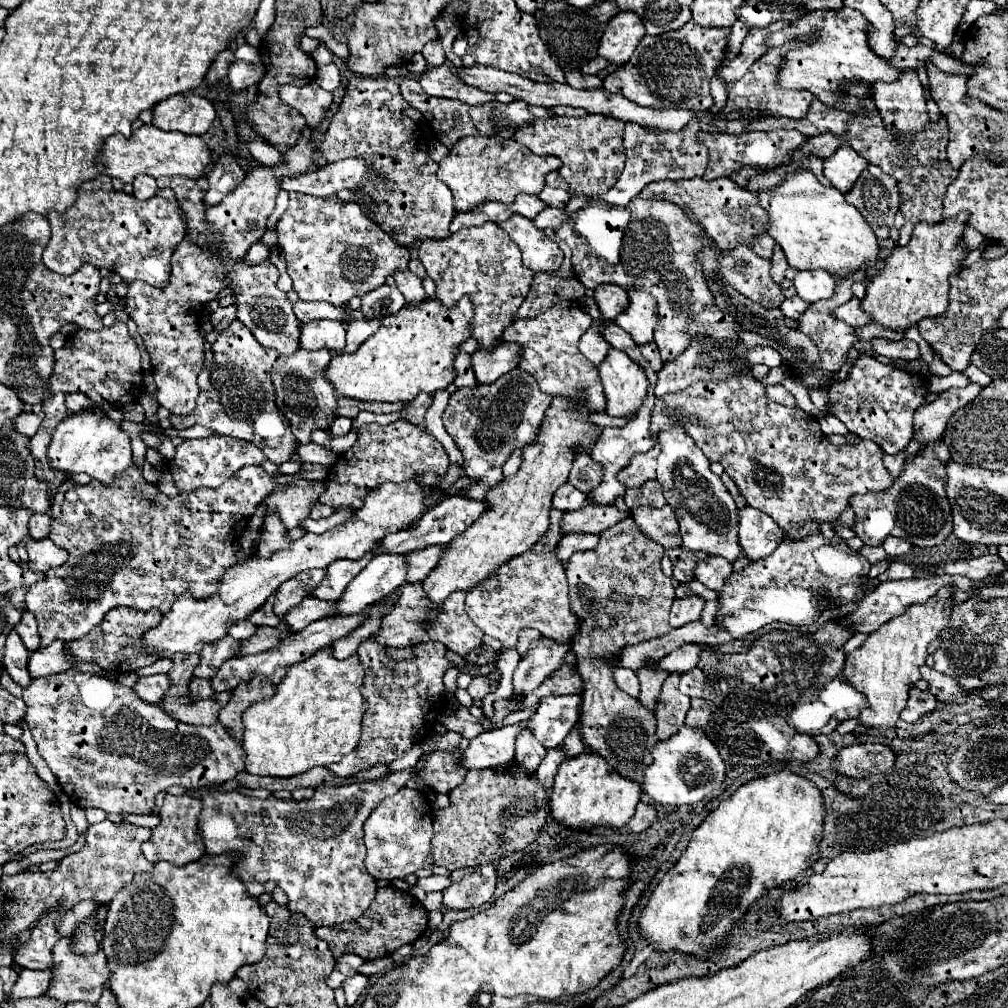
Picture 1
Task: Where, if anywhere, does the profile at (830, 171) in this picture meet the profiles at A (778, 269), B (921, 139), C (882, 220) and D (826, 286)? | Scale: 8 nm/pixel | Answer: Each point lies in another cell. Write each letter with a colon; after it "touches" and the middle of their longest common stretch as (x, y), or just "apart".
A: apart
B: touches (858, 153)
C: touches (857, 179)
D: apart

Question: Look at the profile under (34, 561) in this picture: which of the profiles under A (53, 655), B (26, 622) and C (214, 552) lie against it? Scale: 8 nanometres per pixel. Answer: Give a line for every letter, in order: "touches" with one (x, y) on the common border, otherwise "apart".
A: apart
B: apart
C: touches (60, 547)

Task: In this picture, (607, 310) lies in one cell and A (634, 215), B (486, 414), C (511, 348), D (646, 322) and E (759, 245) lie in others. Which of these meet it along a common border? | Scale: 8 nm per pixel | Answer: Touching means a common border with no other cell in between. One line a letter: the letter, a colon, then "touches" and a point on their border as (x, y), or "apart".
A: touches (609, 283)
B: apart
C: apart
D: touches (625, 305)
E: apart

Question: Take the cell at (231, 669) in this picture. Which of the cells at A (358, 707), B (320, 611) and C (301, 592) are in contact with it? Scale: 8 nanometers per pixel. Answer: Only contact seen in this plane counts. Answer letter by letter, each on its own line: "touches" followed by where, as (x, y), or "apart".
A: touches (300, 661)
B: touches (311, 623)
C: apart

